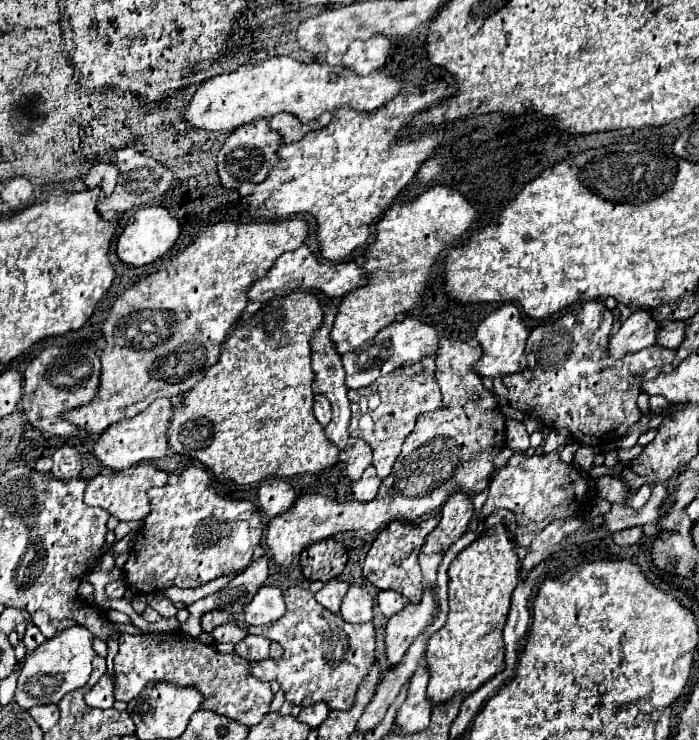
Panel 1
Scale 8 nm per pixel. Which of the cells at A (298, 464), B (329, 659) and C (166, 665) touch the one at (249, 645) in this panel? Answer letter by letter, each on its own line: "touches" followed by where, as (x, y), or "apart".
A: apart
B: touches (260, 635)
C: touches (241, 658)

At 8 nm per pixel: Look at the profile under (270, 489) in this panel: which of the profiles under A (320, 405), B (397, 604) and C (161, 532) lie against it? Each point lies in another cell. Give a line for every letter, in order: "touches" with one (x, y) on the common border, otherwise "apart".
A: apart
B: apart
C: touches (258, 507)

